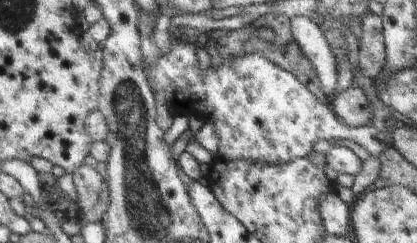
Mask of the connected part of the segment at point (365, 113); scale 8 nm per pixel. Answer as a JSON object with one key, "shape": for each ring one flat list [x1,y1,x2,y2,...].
{"shape":[[350,86,336,94,331,102,333,112,350,127,369,124,372,110,365,95,359,87]]}

